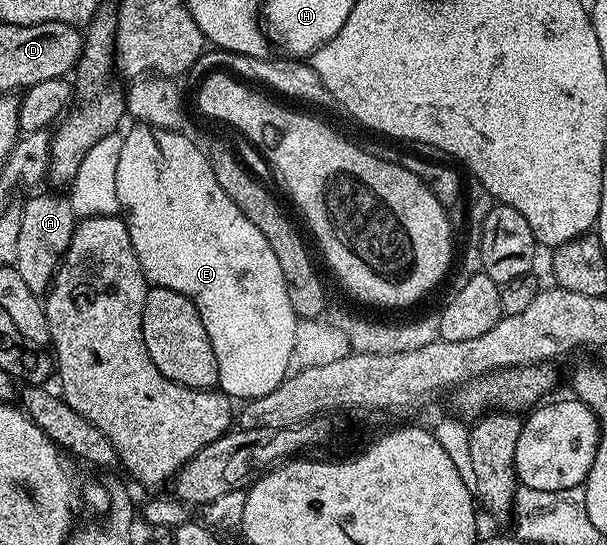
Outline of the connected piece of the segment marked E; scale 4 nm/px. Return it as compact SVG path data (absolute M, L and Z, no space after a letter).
M142 123L134 127L125 133L121 159L117 159L117 199L141 271L152 286L180 292L192 301L217 357L217 385L222 392L232 399L269 395L269 391L287 380L292 368L297 320L293 303L289 303L285 275L281 275L281 263L277 263L269 239L221 191L210 156L204 150L202 153L183 131L154 129Z

